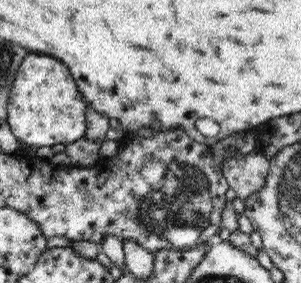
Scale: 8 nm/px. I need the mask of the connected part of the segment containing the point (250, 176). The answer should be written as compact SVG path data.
M258 151L247 155L237 153L235 157L226 157L222 163L223 176L243 202L265 185L269 171L270 160Z

